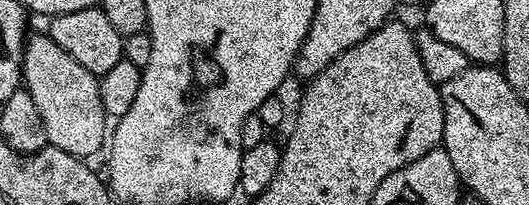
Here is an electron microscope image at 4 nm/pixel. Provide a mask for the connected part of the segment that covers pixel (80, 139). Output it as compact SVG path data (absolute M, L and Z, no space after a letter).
M48 34L31 35L20 56L22 80L40 110L47 141L53 147L79 158L91 158L103 151L108 140L108 117L100 102L99 77L94 76L76 58L68 58Z

